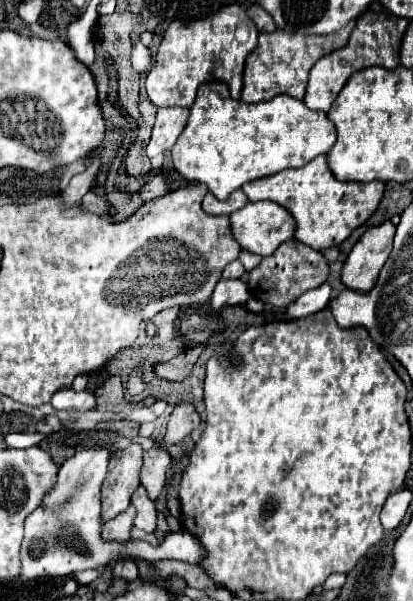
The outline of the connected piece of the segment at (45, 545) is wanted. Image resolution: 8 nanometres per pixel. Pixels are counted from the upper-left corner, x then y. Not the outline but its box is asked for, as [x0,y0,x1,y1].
[21,446,203,582]

